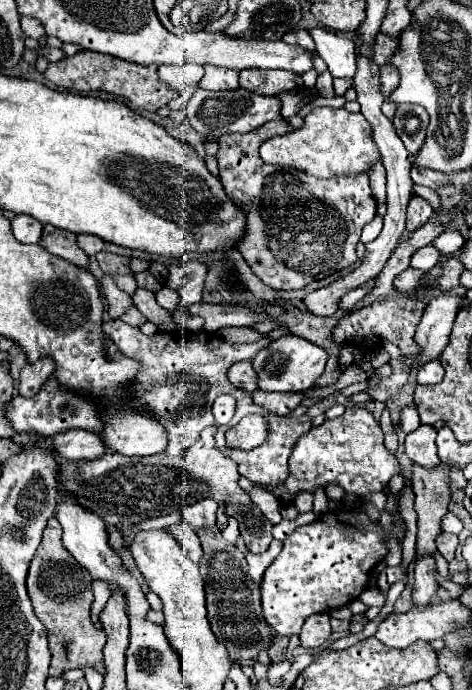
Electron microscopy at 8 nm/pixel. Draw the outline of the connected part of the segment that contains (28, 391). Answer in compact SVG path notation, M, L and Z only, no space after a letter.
M50 358L38 360L38 364L26 364L20 374L18 392L26 398L36 396L40 392L40 388L44 386L44 382L52 376L52 368L54 368L54 360L50 360Z

